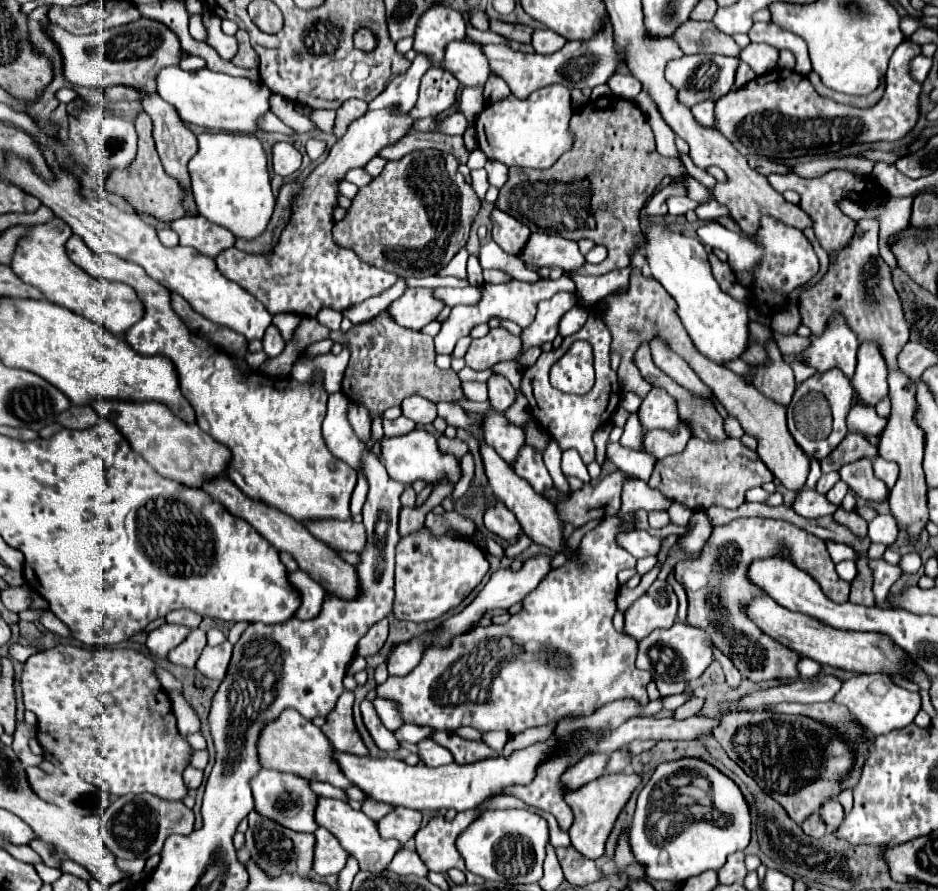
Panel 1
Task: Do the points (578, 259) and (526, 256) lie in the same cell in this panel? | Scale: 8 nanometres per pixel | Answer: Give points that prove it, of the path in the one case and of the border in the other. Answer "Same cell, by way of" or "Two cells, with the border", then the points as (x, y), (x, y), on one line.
Same cell, by way of (531, 260)

